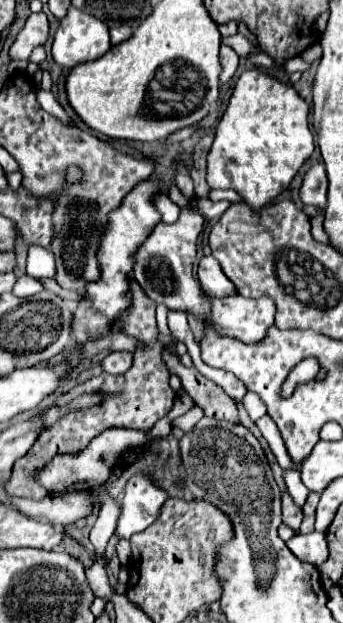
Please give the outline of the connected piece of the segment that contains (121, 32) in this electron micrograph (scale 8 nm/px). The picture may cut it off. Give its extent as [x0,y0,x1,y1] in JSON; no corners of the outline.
[110,25,132,45]

